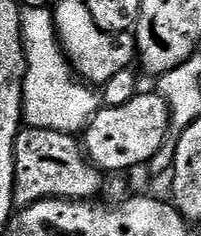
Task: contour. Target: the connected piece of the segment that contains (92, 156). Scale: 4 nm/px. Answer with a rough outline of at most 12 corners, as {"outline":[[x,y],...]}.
{"outline":[[156,91],[102,107],[80,144],[103,174],[145,166],[170,108]]}

